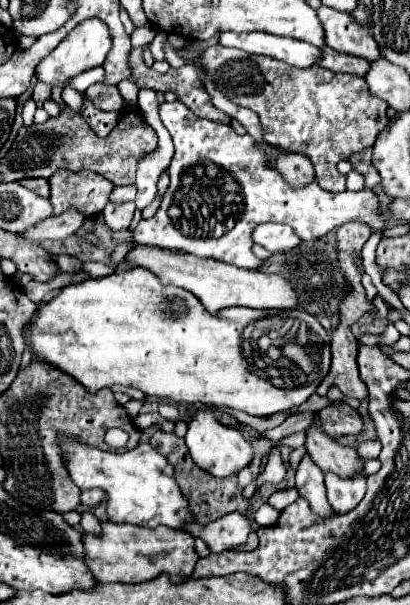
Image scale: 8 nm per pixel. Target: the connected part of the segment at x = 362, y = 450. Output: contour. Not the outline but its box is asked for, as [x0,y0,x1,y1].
[358,441,380,459]

